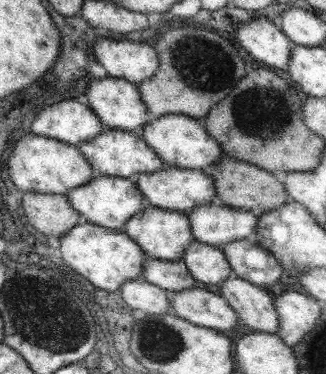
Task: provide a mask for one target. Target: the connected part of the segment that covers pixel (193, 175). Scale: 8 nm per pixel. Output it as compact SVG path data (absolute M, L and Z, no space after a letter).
M165 166L153 173L137 174L135 181L139 193L147 205L164 210L175 210L187 213L193 206L216 202L215 185L208 171L181 169L179 167Z

